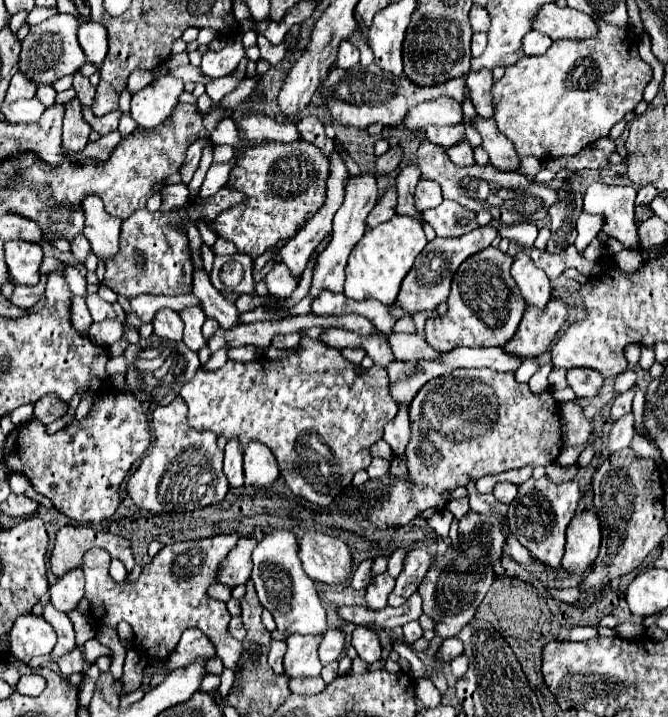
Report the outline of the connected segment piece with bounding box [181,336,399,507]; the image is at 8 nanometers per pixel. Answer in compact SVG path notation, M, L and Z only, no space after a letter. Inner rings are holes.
M307 336L295 347L295 353L277 361L227 361L217 371L199 371L187 385L183 385L181 397L189 407L191 429L213 431L217 435L223 435L227 441L237 439L241 451L245 451L251 441L267 445L277 459L287 487L295 495L321 507L327 507L333 497L351 483L357 471L369 467L369 463L373 461L373 455L369 451L371 445L383 437L383 427L395 417L399 409L399 405L389 395L389 377L385 369L373 366L367 371L361 371L361 367L347 361L339 349ZM311 437L317 437L321 443L325 443L335 457L321 457L317 449L311 449Z

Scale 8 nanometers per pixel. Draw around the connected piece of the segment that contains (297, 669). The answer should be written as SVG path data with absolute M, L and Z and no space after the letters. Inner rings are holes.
M289 635L287 653L283 659L287 677L319 677L323 665L317 657L317 647L323 635Z

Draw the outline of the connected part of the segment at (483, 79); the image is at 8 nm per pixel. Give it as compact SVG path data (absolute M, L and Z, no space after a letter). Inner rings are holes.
M483 69L479 73L469 71L465 79L469 91L471 91L471 101L475 105L477 115L481 117L491 117L493 115L493 103L491 103L491 85L493 85L493 75L489 69Z

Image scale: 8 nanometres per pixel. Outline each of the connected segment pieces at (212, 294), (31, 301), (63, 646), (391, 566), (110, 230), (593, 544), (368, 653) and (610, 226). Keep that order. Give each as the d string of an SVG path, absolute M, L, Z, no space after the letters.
M195 269L193 273L193 295L201 301L205 315L219 321L223 329L231 329L237 325L239 313L235 305L211 285L209 273L205 269Z
M43 275L41 281L39 281L35 287L21 287L21 285L17 285L9 301L11 301L13 305L21 307L21 309L29 309L29 307L33 307L33 305L39 301L39 297L41 297L43 291L45 291L45 285L47 285L47 275Z
M51 603L45 605L43 617L45 617L45 619L55 627L55 631L57 631L57 645L55 645L55 649L53 649L53 653L51 653L53 661L57 661L57 659L61 659L63 655L71 653L71 651L77 647L77 645L75 645L75 631L73 631L73 625L71 625L69 617L67 617L65 613L59 613L57 609L53 609Z
M401 547L401 549L395 549L389 557L389 563L387 563L387 573L391 573L391 577L397 577L401 573L401 565L403 565L403 559L407 555L409 549Z
M91 195L83 201L85 209L85 237L89 239L93 253L103 261L109 261L119 253L119 237L121 237L121 219L111 217L97 195Z
M583 511L567 527L567 545L561 567L567 573L583 575L597 559L601 545L601 527L595 511Z
M357 627L351 635L351 645L355 647L357 655L367 663L375 663L381 659L381 641L377 633L369 627Z
M595 181L587 187L583 197L585 213L601 215L603 233L619 239L627 249L637 249L637 225L633 221L635 195L635 187Z

